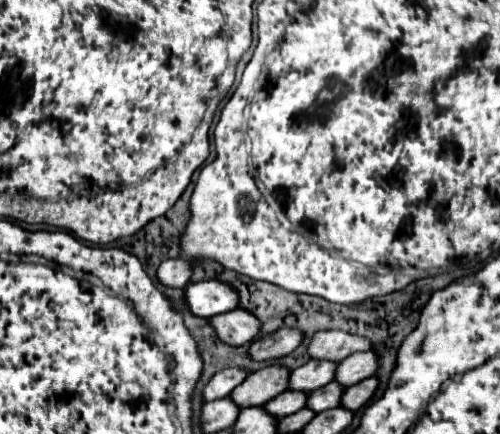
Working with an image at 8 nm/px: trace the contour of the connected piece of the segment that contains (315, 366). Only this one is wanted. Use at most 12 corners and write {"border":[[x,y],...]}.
{"border":[[308,360],[290,372],[288,390],[312,392],[334,378],[336,364]]}

